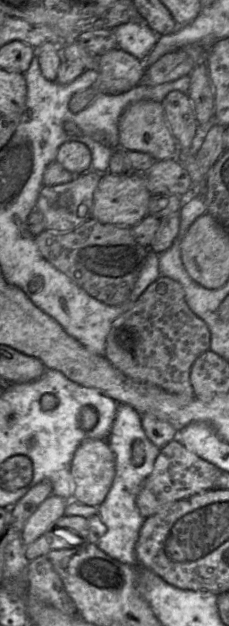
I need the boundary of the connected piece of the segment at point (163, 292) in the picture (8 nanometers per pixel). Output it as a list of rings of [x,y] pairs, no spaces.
[[[159,276],[140,295],[135,304],[117,317],[108,332],[104,349],[105,358],[123,375],[133,380],[155,385],[166,392],[194,397],[190,371],[194,361],[210,347],[210,332],[185,302],[184,289],[177,281]]]

